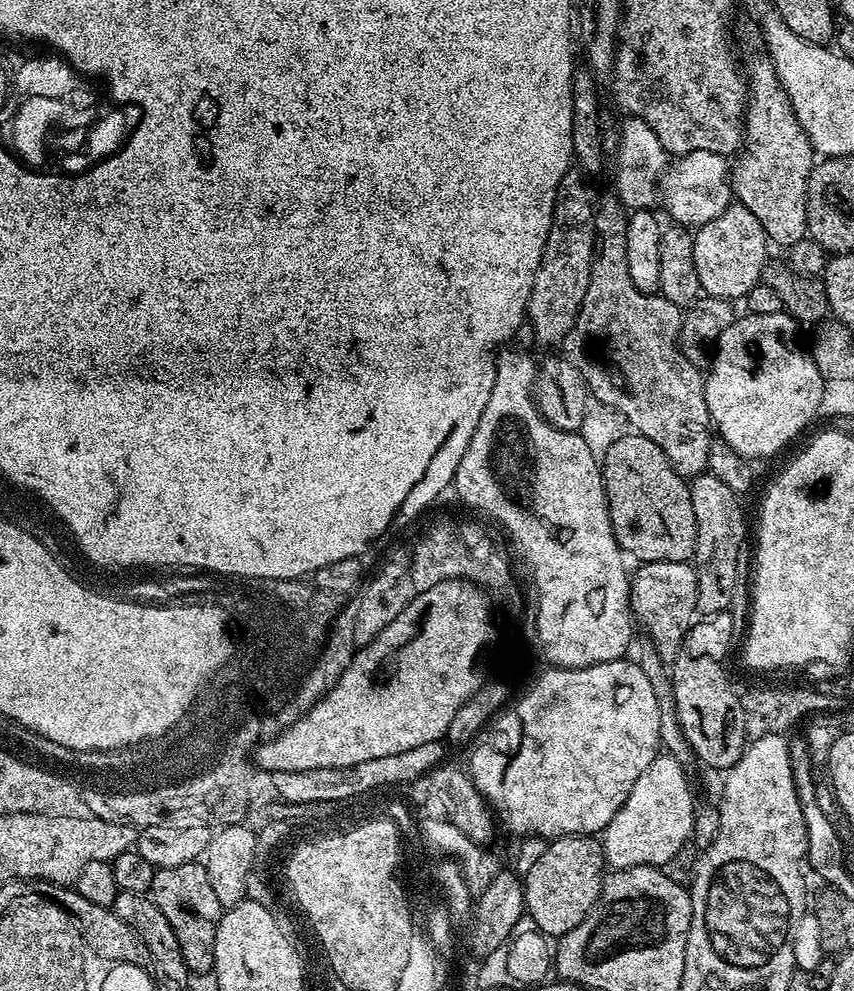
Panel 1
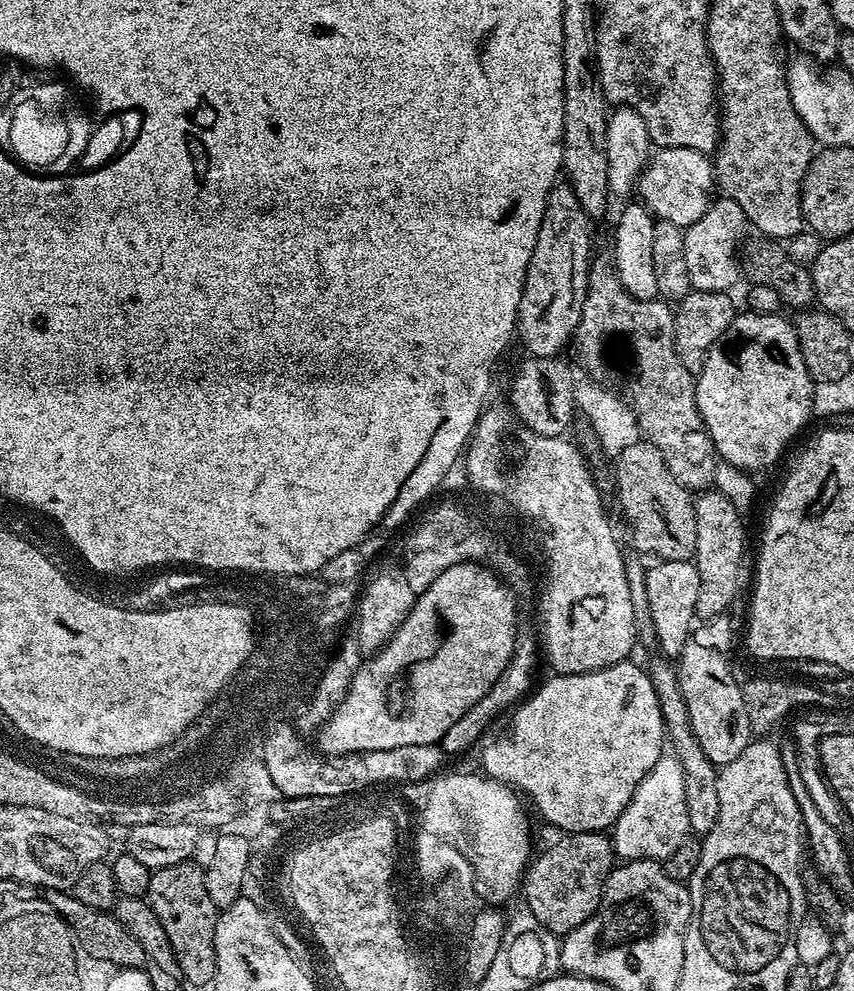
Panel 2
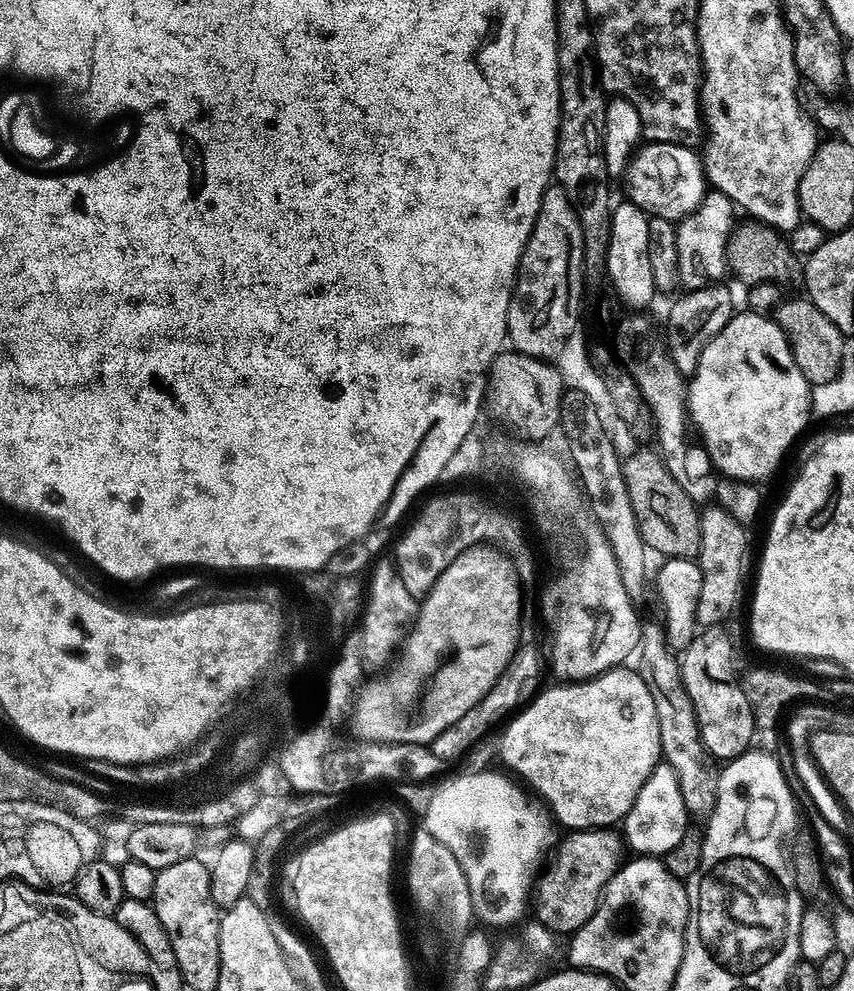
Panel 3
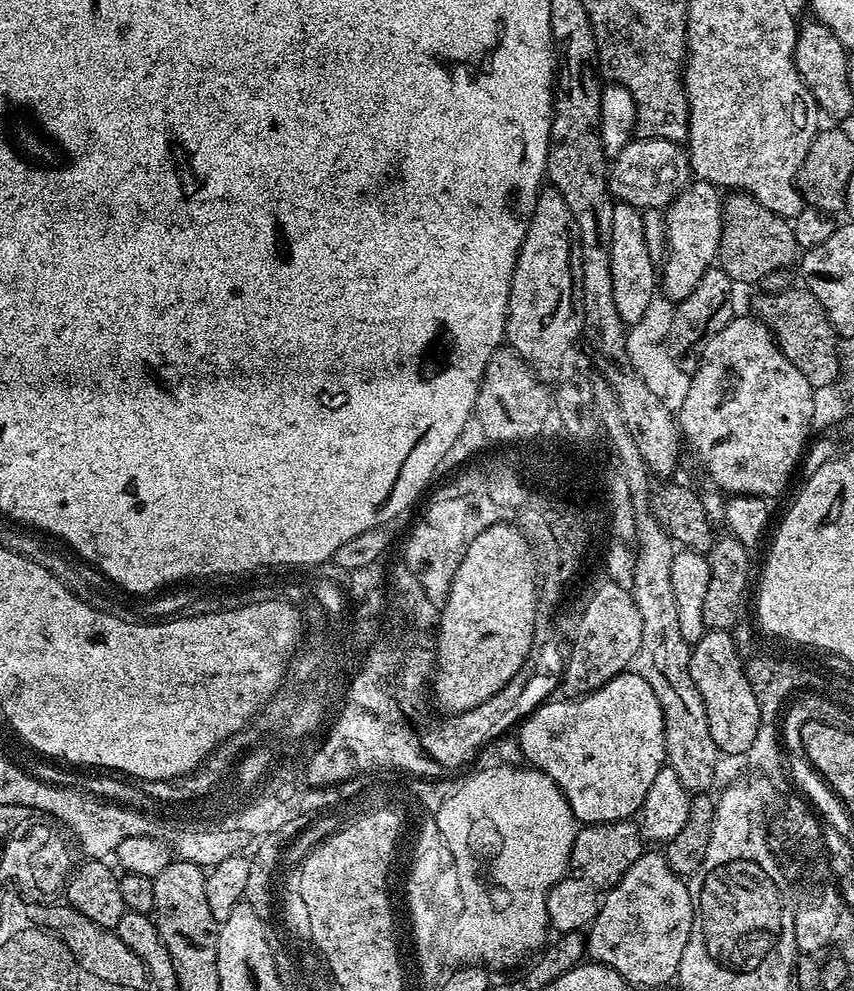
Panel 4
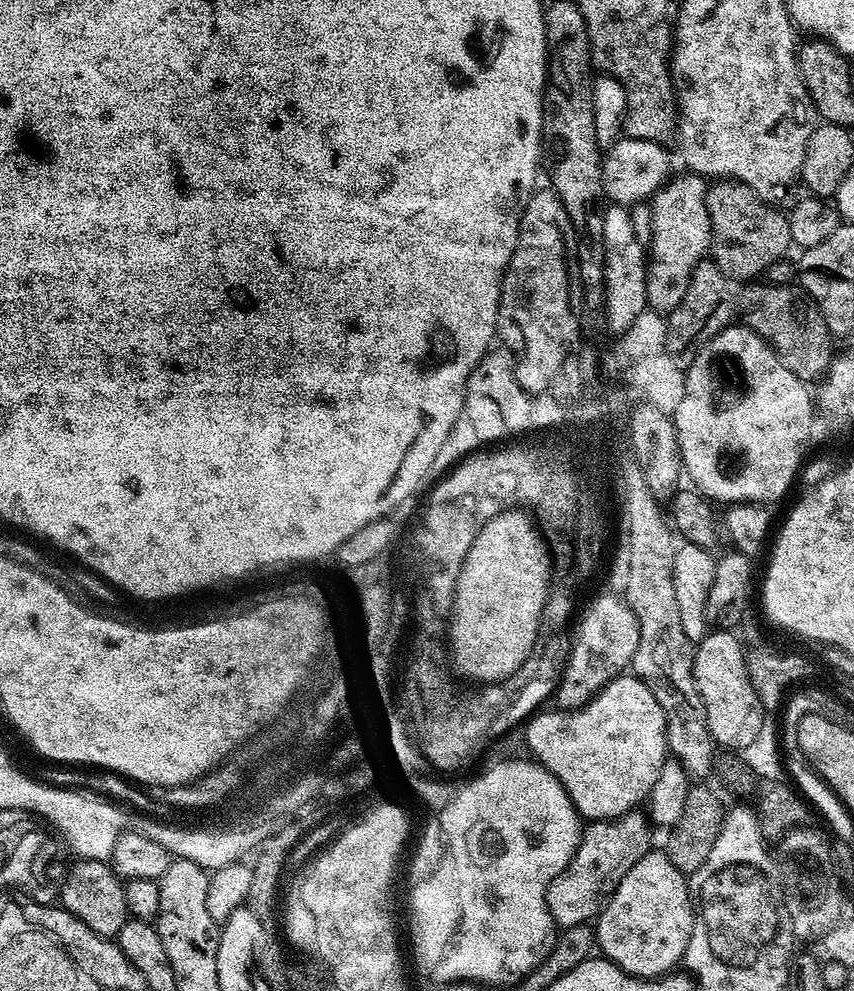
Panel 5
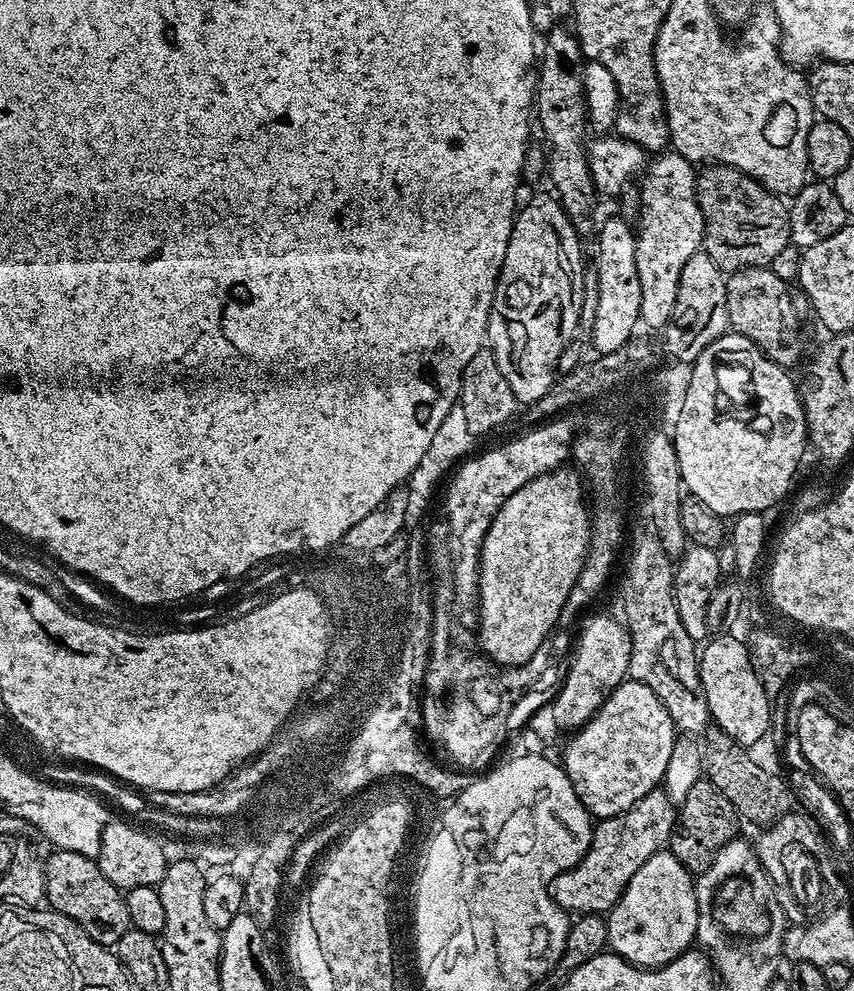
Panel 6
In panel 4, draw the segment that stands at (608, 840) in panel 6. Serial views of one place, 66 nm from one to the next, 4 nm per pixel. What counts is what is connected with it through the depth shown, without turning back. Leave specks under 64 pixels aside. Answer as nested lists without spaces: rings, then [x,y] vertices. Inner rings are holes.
[[[635,819],[615,820],[609,824],[583,825],[574,838],[568,869],[565,870],[563,878],[558,880],[548,892],[546,910],[548,911],[549,925],[557,933],[579,932],[587,929],[602,910],[604,897],[608,895],[608,891],[624,877],[626,870],[630,870],[630,866],[634,866],[634,862],[638,862],[638,858],[644,855],[645,851],[644,833],[640,831],[639,823]]]

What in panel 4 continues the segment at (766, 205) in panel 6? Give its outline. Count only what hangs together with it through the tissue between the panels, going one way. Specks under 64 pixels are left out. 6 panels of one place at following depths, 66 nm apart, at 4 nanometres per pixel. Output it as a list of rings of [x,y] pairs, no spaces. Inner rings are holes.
[[[728,194],[723,197],[722,234],[718,266],[737,285],[759,285],[766,274],[779,268],[791,269],[798,260],[798,245],[791,223],[785,217],[766,210],[762,202],[747,194]]]

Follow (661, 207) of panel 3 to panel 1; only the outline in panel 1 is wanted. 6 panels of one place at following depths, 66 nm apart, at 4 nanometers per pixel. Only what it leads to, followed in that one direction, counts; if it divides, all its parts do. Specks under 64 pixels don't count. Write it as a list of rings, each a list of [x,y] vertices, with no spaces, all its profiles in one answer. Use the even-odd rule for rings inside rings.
[[[694,150],[673,159],[662,177],[662,204],[663,200],[665,210],[676,219],[673,221],[689,230],[718,218],[734,200],[729,161],[718,154],[710,154],[710,150]]]

